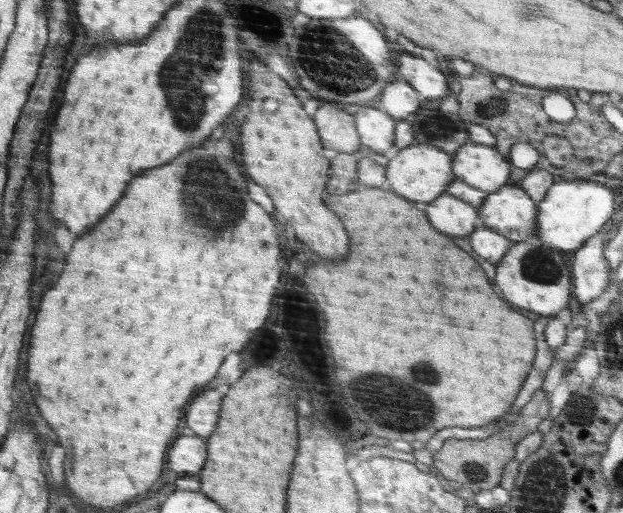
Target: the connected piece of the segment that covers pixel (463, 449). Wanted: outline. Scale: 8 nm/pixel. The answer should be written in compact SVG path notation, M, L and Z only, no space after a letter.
M540 388L533 393L531 400L521 407L519 416L515 418L513 424L509 424L483 440L457 440L451 438L443 443L443 446L434 452L433 469L440 472L443 478L460 482L460 487L472 491L475 489L490 489L500 485L506 464L514 458L517 451L517 444L522 442L527 435L537 431L537 426L541 424L549 415L551 404L547 400L547 395Z

